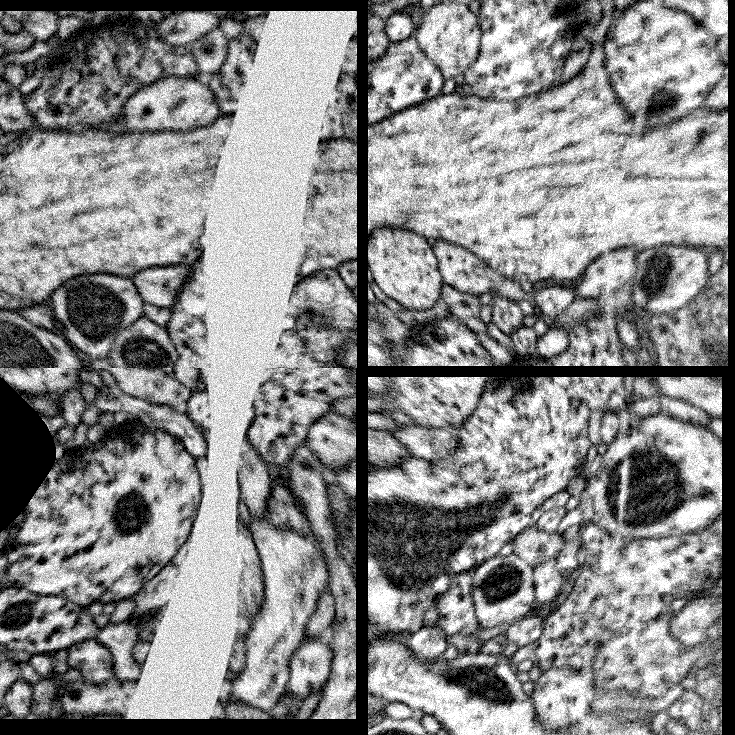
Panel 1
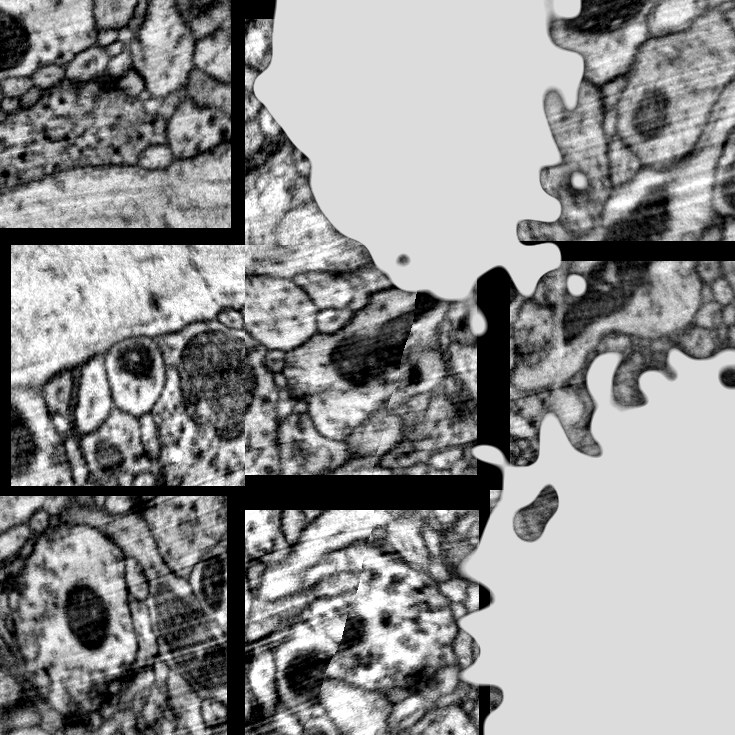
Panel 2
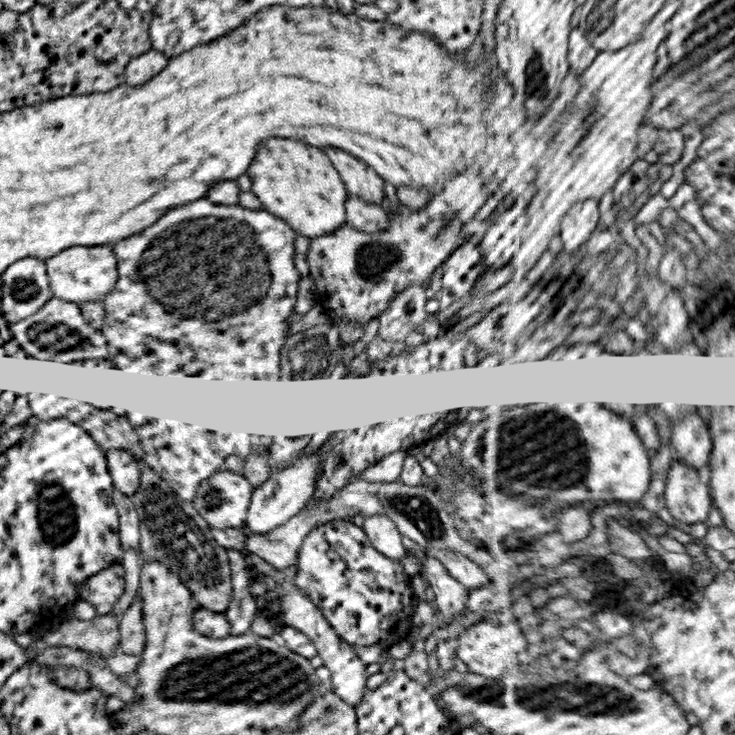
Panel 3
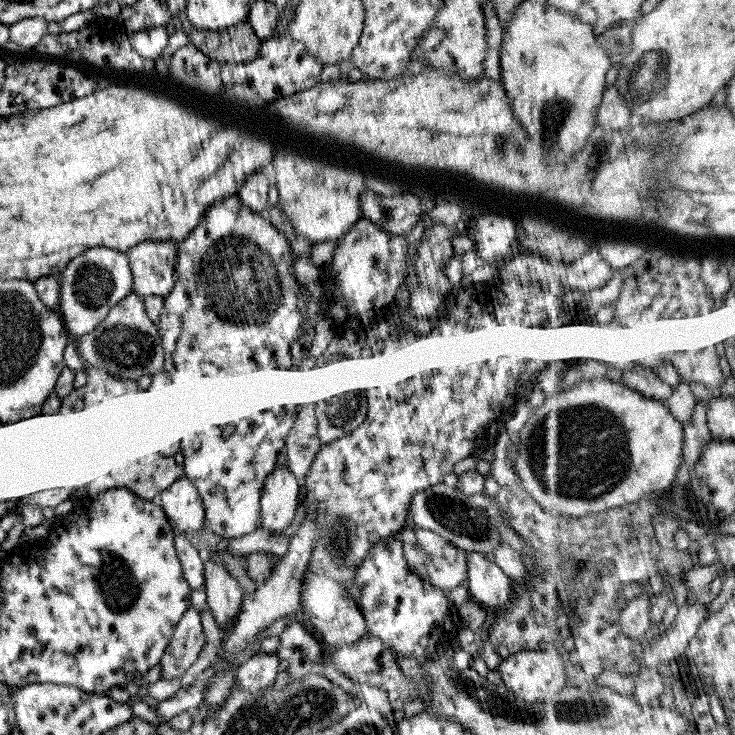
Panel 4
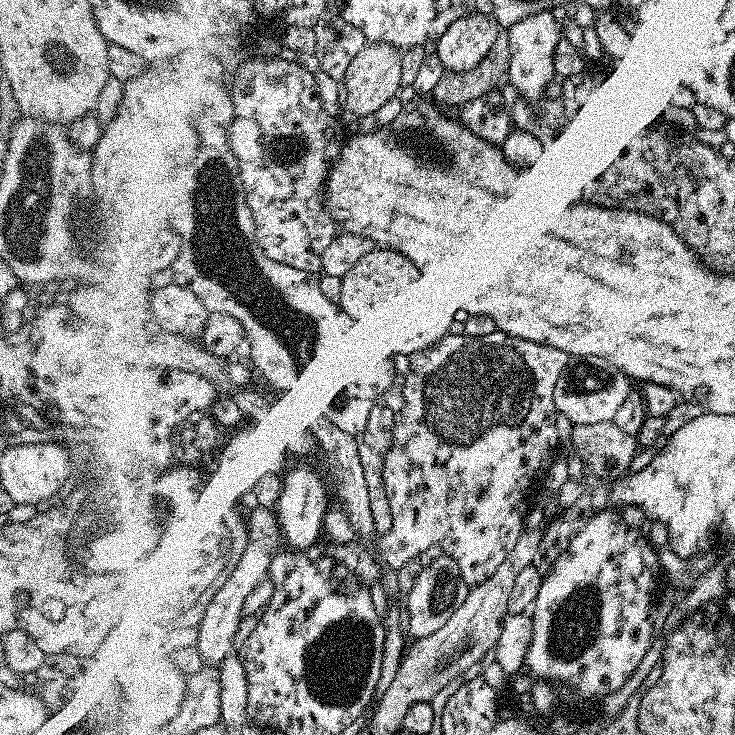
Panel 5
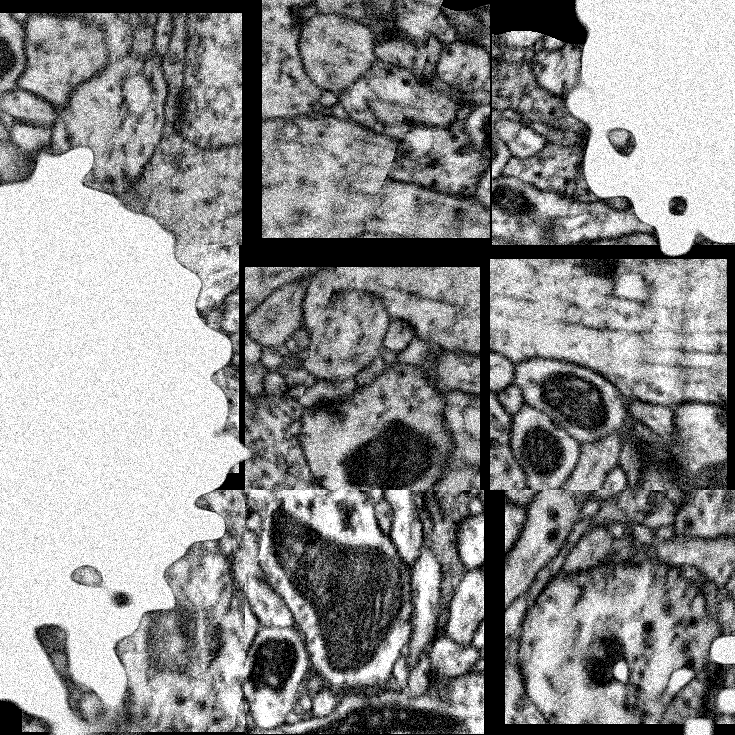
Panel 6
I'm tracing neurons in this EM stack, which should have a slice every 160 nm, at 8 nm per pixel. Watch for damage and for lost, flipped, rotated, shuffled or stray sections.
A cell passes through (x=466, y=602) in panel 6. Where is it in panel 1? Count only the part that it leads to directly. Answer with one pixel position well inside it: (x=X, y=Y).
(x=252, y=477)

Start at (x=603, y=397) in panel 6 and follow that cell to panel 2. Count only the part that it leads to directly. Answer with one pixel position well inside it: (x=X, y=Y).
(x=94, y=400)

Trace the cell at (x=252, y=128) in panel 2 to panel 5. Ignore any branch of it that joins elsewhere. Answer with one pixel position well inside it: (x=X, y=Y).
(x=463, y=88)

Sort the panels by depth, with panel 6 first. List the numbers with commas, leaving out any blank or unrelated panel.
6, 1, 4, 3, 2, 5

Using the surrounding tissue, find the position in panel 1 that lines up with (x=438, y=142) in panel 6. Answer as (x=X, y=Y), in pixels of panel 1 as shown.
(x=351, y=85)

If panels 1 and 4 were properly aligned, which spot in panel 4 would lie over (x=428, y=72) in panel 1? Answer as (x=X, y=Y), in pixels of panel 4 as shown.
(x=305, y=60)

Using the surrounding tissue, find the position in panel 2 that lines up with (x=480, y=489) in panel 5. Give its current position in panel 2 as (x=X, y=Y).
(x=218, y=472)

